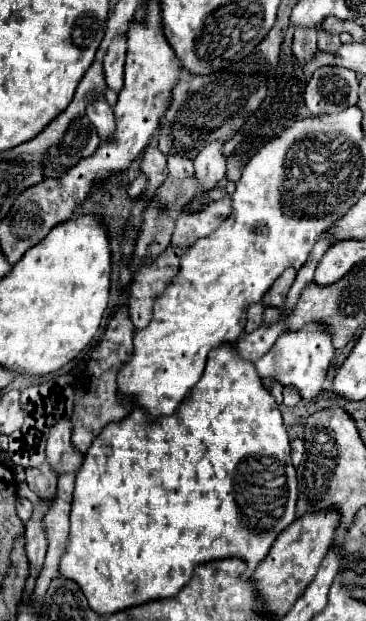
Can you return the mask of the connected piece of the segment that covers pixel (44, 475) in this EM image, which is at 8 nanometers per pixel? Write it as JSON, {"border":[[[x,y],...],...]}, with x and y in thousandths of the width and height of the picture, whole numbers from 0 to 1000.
{"border":[[[120,744],[109,750],[82,750],[71,754],[71,779],[82,783],[82,789],[93,789],[104,799],[142,799],[153,792],[153,760],[142,760],[142,754]]]}

